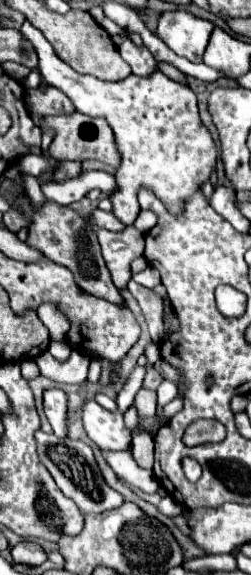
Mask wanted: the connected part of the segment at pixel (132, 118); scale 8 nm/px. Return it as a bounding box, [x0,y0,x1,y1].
[20,21,218,225]

